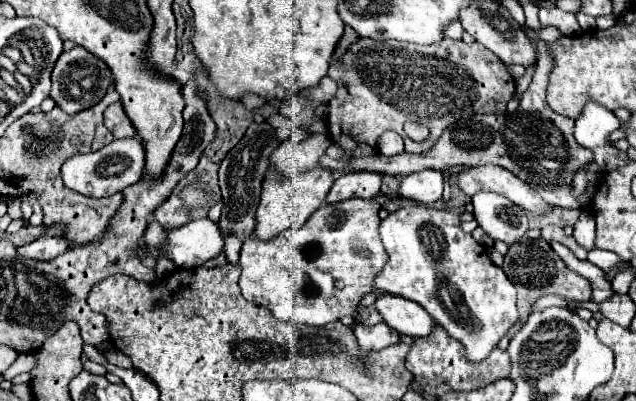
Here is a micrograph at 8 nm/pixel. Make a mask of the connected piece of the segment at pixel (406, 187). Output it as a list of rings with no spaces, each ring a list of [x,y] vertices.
[[[422,170],[406,176],[400,184],[400,196],[424,204],[432,204],[442,200],[444,178],[438,170]]]

